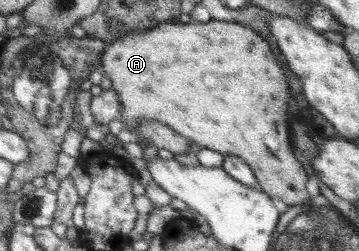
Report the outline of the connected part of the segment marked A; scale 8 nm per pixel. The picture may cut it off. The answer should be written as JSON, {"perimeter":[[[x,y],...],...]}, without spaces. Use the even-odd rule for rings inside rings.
{"perimeter":[[[210,20],[206,23],[168,23],[162,22],[158,27],[152,28],[142,33],[128,33],[124,37],[113,40],[112,44],[107,44],[102,53],[100,61],[100,70],[104,76],[107,76],[112,82],[112,88],[116,90],[122,103],[122,122],[133,128],[137,128],[137,122],[140,119],[158,120],[158,122],[169,125],[178,132],[181,136],[188,138],[196,143],[200,148],[210,149],[221,153],[223,156],[234,155],[240,157],[252,169],[257,180],[257,186],[264,191],[268,196],[278,196],[282,202],[288,205],[297,205],[305,203],[308,200],[308,192],[306,188],[306,171],[303,164],[294,156],[292,146],[290,146],[289,126],[286,124],[286,110],[288,110],[288,80],[284,76],[284,70],[280,68],[278,60],[274,58],[272,50],[268,48],[266,40],[261,38],[256,32],[250,28],[242,26],[236,22],[227,22],[222,20]]]}

